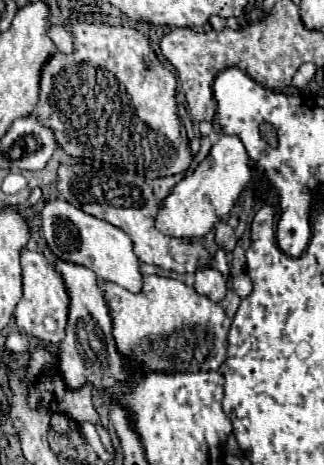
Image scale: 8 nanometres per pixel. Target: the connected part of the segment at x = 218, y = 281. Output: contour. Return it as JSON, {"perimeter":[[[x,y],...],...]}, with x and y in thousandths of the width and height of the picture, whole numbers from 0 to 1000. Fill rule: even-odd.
{"perimeter":[[[630,572],[623,581],[605,585],[599,619],[611,632],[648,641],[654,649],[685,649],[685,641],[698,637],[698,624],[704,624],[691,594],[654,572]]]}

